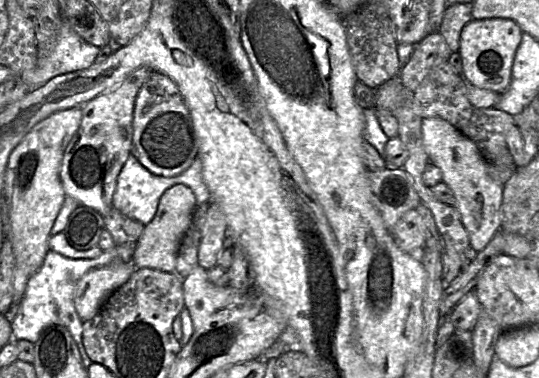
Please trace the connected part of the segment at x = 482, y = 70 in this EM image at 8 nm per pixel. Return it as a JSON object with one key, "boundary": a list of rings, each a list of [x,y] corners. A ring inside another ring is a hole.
{"boundary":[[[506,18],[472,19],[462,30],[459,54],[462,58],[462,76],[478,88],[504,93],[511,81],[511,71],[523,31]]]}

